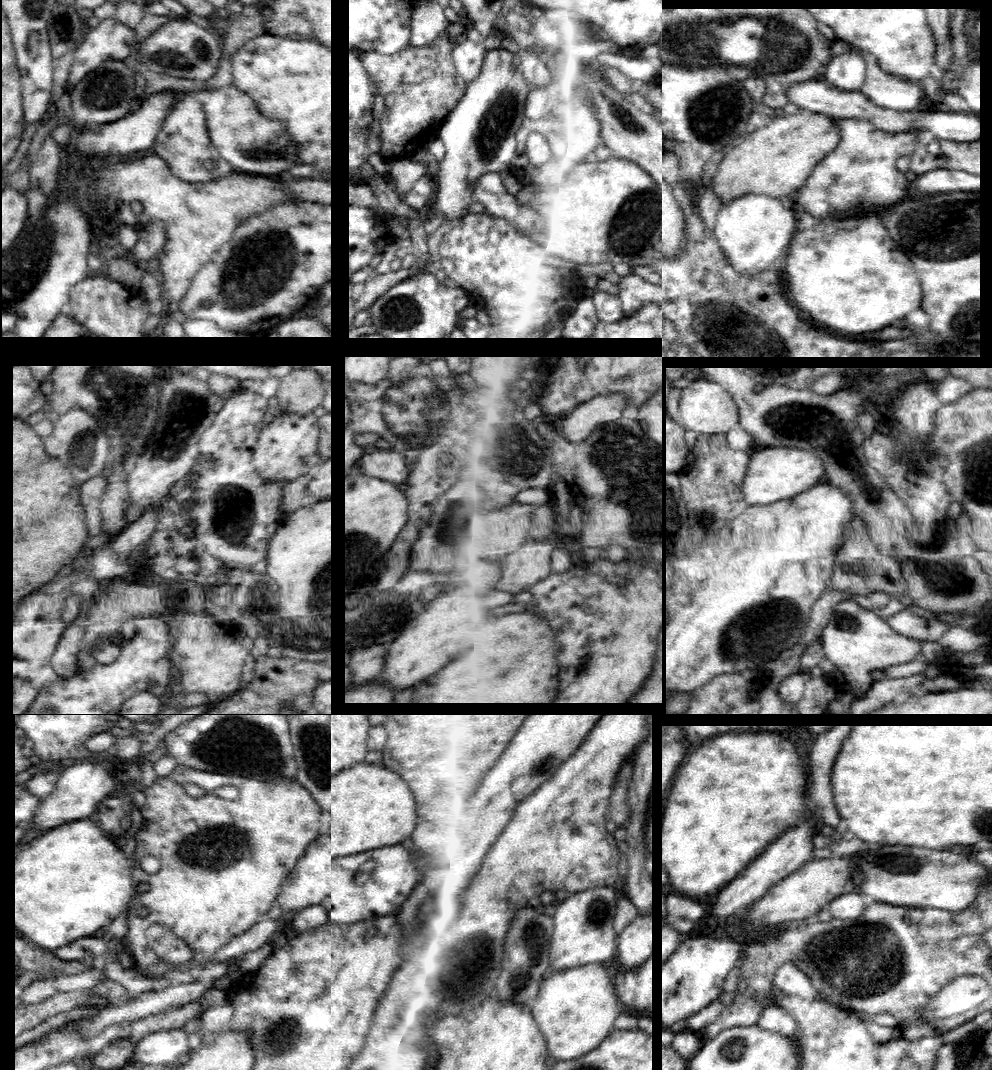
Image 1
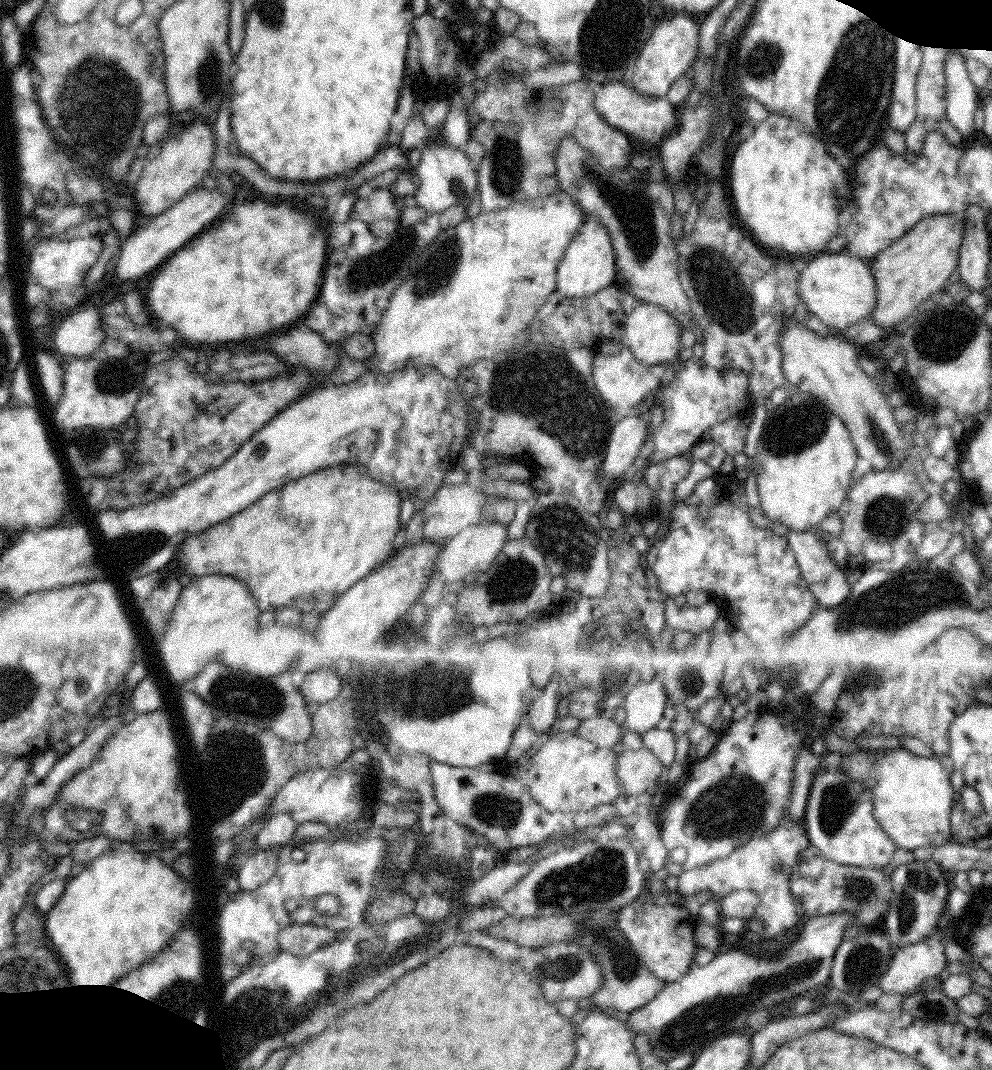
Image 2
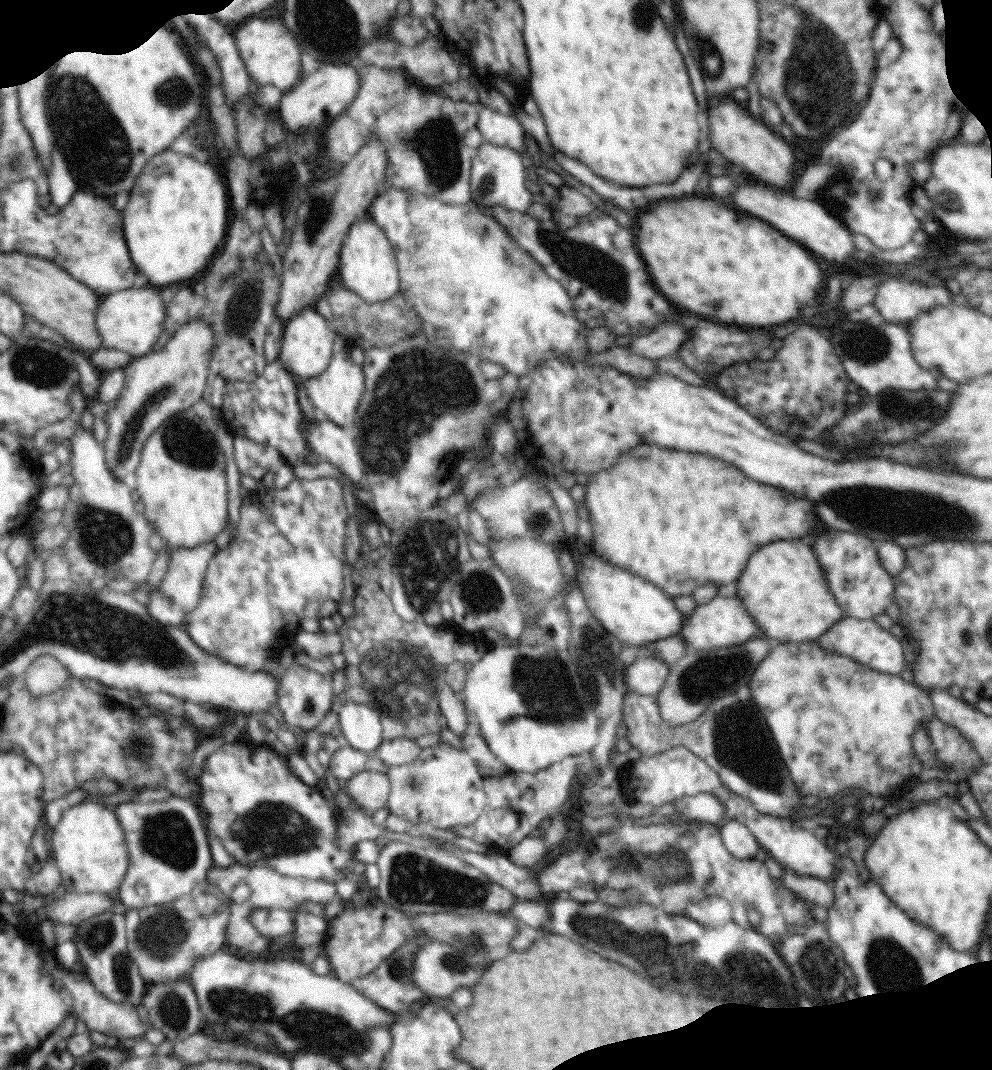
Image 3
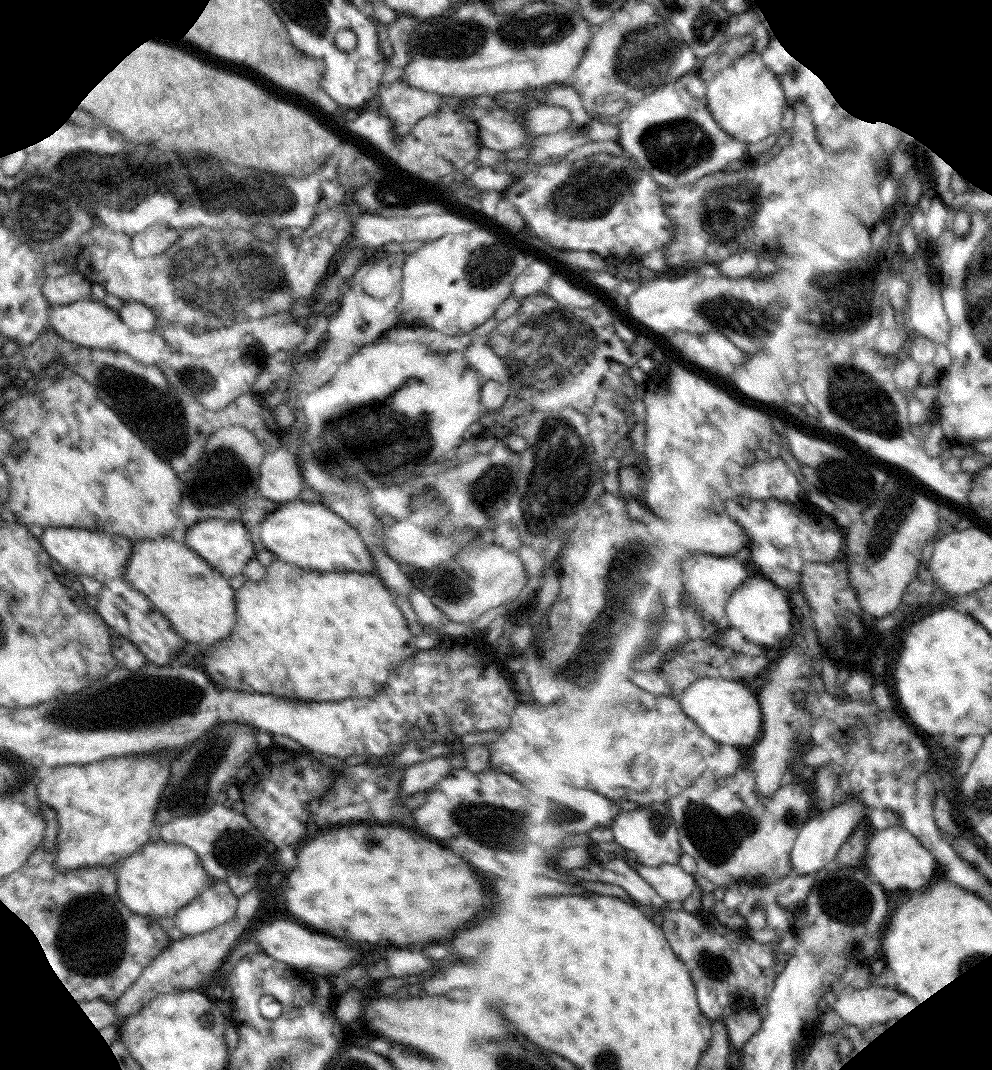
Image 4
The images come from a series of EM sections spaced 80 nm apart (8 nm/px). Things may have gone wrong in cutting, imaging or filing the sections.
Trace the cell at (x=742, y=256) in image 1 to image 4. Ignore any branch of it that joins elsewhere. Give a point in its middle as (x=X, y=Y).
(x=965, y=561)

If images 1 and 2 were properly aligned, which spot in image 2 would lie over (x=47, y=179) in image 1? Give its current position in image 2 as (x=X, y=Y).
(x=772, y=1009)

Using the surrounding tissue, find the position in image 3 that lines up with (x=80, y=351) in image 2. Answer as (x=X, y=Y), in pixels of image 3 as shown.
(x=891, y=315)

